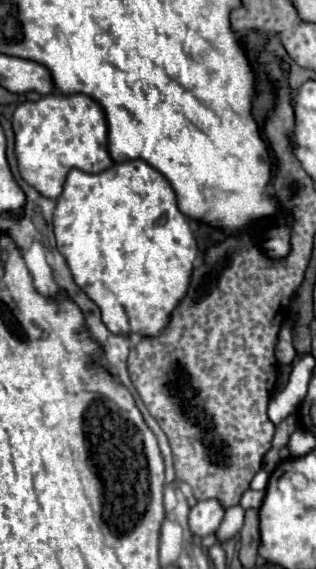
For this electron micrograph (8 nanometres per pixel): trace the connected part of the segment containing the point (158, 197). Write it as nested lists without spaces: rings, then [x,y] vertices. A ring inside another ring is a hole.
[[[142,160],[116,164],[100,174],[70,170],[54,212],[54,234],[74,282],[100,308],[102,322],[112,334],[158,336],[188,292],[198,246],[186,216],[178,210],[168,180]]]

